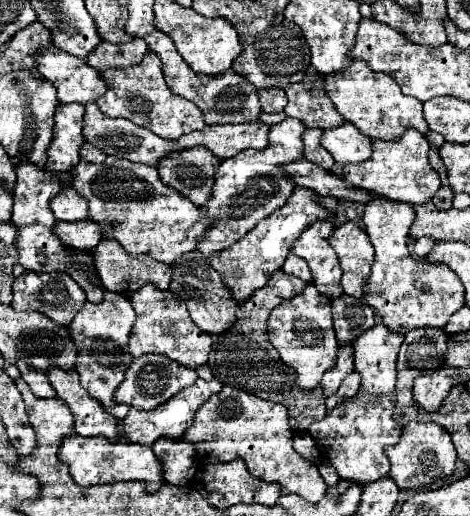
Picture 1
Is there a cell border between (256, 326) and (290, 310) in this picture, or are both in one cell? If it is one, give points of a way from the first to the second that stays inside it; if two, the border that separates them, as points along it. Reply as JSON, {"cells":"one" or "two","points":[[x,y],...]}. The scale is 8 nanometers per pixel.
{"cells":"two","points":[[307,283],[304,289],[297,293],[296,296],[285,299],[281,304],[278,304],[272,310],[266,322],[269,343],[278,351],[280,359]]}

